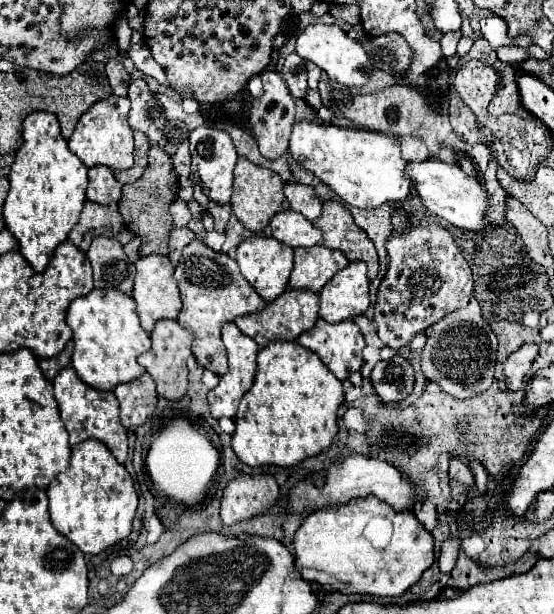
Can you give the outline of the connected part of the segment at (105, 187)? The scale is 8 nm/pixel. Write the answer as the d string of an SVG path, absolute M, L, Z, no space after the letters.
M97 165L89 169L87 199L99 205L117 203L121 199L121 183L113 177L113 171L109 167Z

